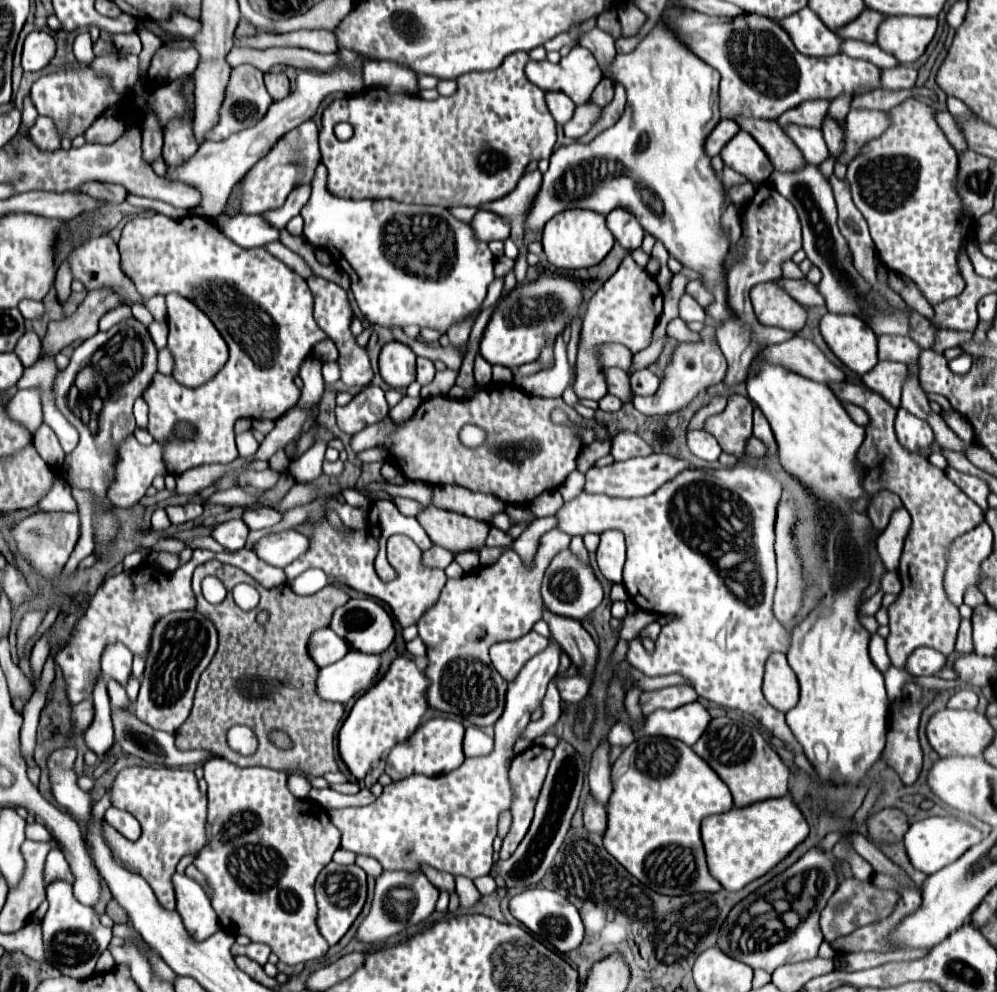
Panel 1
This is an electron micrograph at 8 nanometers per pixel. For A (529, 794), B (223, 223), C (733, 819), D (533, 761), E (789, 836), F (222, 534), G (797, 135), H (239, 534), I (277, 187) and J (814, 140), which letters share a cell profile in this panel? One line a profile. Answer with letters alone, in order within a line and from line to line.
A D
B
C E
F H
G J
I

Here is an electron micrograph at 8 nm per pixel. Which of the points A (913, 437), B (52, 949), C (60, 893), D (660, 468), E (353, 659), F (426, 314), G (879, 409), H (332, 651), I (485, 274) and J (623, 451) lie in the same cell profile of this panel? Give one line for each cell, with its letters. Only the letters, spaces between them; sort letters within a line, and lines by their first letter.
A
B C
D
E
F I
G
H
J

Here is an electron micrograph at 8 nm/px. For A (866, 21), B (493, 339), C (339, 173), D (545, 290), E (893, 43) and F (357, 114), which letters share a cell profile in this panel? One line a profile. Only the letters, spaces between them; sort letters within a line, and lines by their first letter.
A
B D
C F
E

